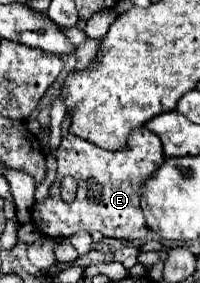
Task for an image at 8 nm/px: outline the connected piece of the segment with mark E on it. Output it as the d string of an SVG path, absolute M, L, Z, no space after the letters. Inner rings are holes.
M70 119L62 121L62 143L56 155L58 177L50 187L44 201L36 201L32 207L32 223L40 233L48 237L70 237L76 231L100 231L104 237L120 241L144 241L148 227L140 209L140 187L142 183L160 167L164 161L164 151L160 139L146 127L134 129L128 135L127 147L122 151L104 151L68 131ZM72 175L78 181L78 193L74 203L64 203L60 199L62 177Z

